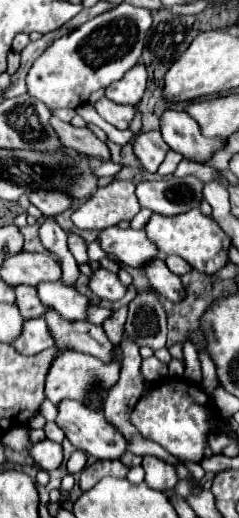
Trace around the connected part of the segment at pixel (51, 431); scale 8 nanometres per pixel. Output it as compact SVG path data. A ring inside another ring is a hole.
M46 422L44 432L46 432L46 438L50 438L54 442L62 442L64 440L64 432L62 432L62 428L56 422Z

